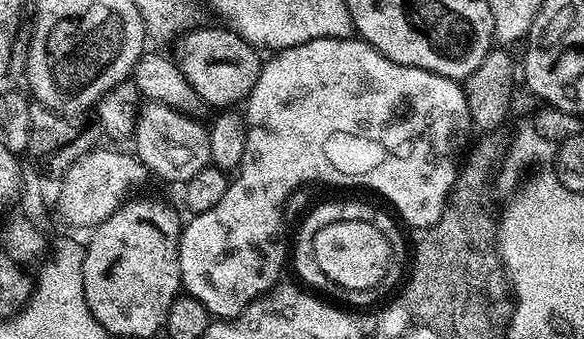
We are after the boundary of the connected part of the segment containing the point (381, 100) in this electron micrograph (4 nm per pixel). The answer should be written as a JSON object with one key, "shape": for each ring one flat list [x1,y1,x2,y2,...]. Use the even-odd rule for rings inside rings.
{"shape":[[327,37,314,39,310,43,295,45,289,49,282,49,271,54,272,57,260,66,258,83,248,92,246,106,246,147,234,176,228,182,226,195,210,211,202,211,191,218,192,222,183,226,180,235,180,283,183,292,193,297,201,307,208,312,212,319,231,319,238,316,246,307,259,301,265,293,276,288,281,280,280,272,286,269,286,247,280,242,280,225,285,224,284,204,296,190,312,187,315,181,324,185,369,185,376,193,381,193,394,208,400,212,400,217,408,225,417,225,420,231,433,225,442,215,444,205,448,201,448,194,456,182,458,160,456,149,460,149,468,141,468,132,473,132,474,126,470,119,470,107,466,107,466,95,463,84,459,80,443,77,418,67,410,67,402,63,394,63,377,49,373,49,363,39,345,39,343,37]]}

